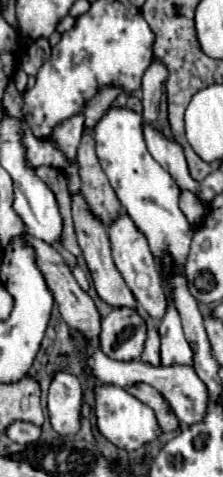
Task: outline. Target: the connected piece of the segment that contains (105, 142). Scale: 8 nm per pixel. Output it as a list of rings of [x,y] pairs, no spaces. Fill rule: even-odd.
[[[110,108],[94,128],[94,140],[102,170],[106,172],[122,208],[134,220],[136,228],[146,236],[158,264],[160,278],[168,280],[172,274],[180,274],[190,250],[194,228],[178,208],[178,184],[146,150],[142,138],[142,116],[126,108]],[[166,256],[172,258],[170,268],[164,268],[162,260]]]

